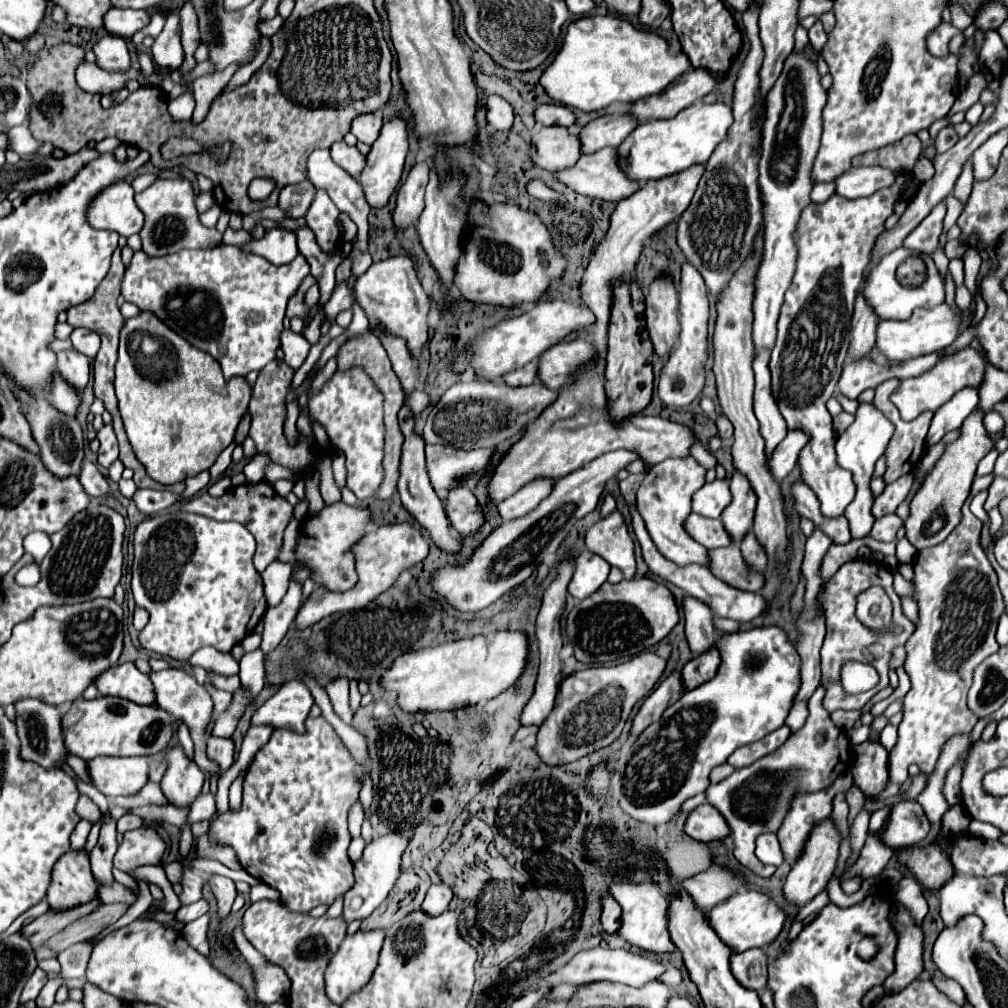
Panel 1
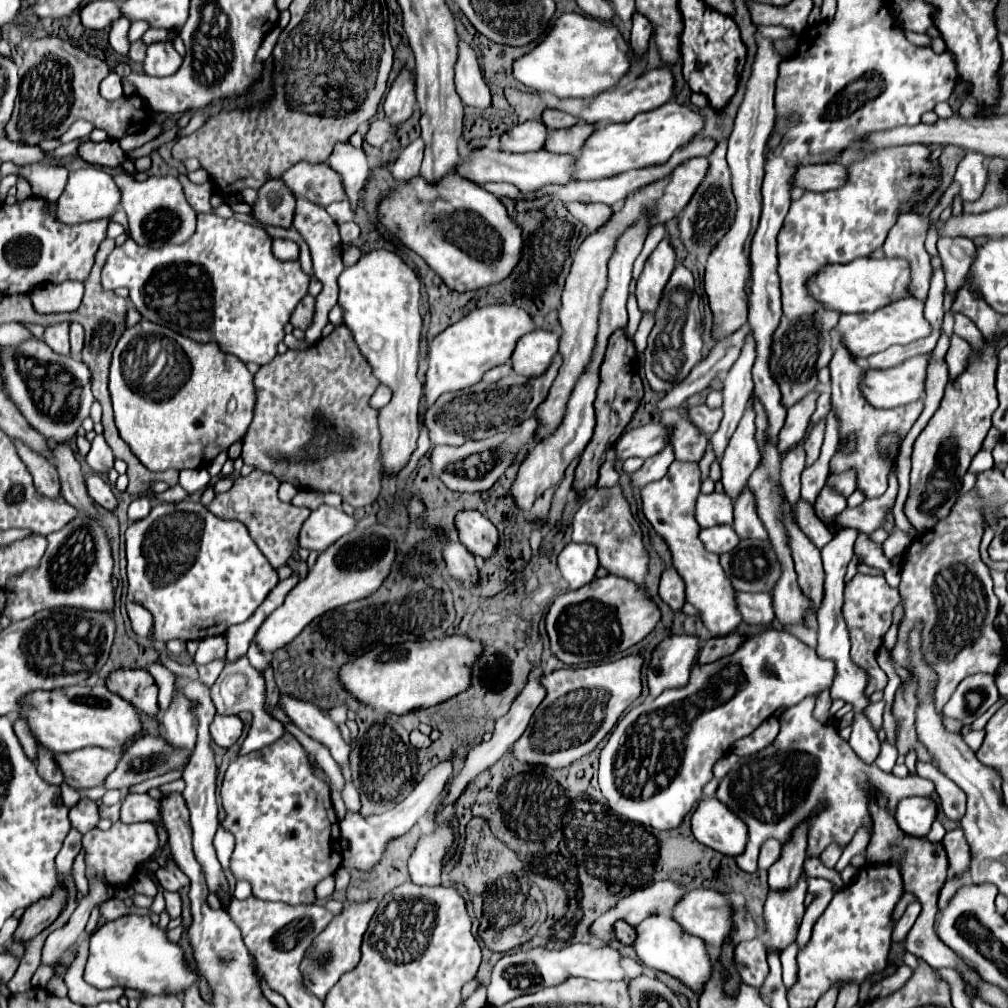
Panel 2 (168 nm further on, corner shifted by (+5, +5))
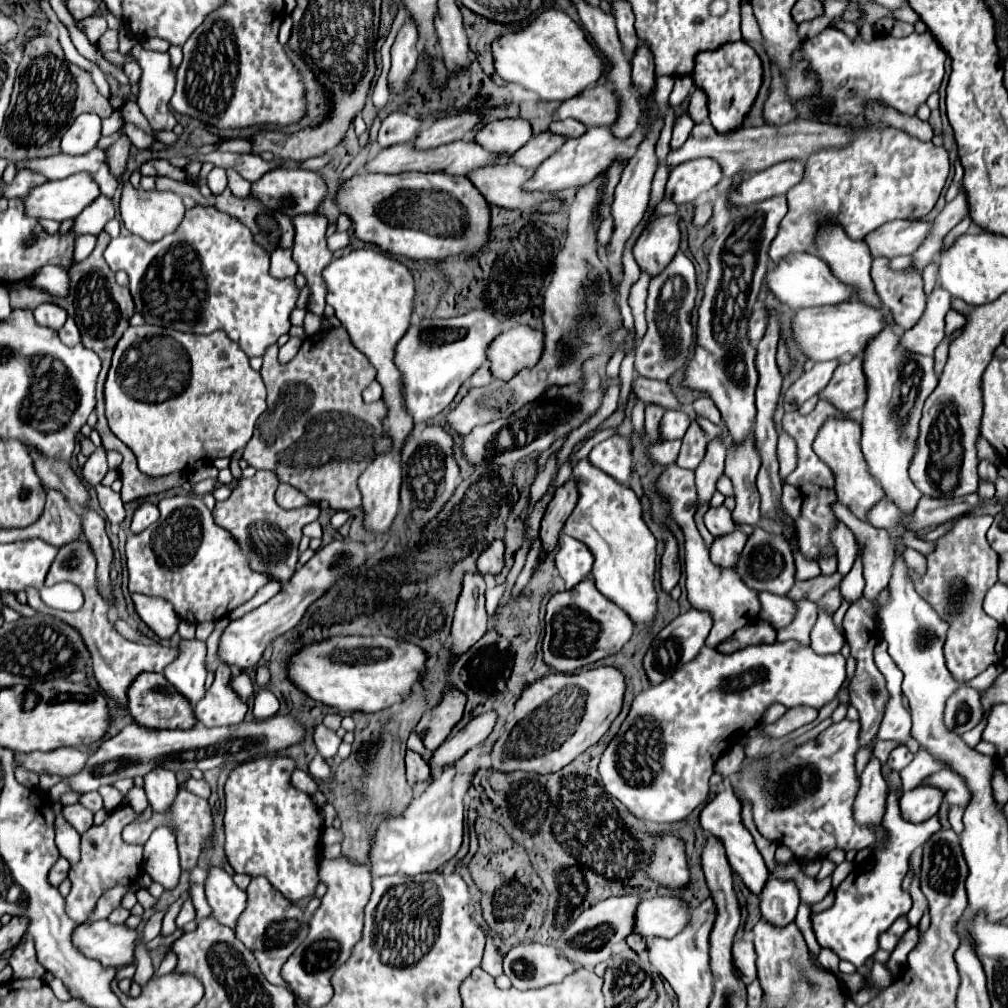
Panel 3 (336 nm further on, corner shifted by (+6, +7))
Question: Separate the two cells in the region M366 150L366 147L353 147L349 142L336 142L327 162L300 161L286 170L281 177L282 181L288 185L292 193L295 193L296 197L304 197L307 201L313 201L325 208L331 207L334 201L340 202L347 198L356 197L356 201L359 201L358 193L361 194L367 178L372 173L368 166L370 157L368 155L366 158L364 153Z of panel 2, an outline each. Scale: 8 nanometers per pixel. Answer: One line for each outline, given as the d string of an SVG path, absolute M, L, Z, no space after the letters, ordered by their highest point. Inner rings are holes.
M336 142L327 160L330 167L340 175L348 199L356 197L356 201L359 201L358 193L361 194L367 178L372 173L368 166L370 157L368 155L366 158L364 153L366 150L366 147L353 147L349 142Z
M303 160L286 170L282 181L295 193L318 205L331 207L335 201L347 199L342 179L328 162Z

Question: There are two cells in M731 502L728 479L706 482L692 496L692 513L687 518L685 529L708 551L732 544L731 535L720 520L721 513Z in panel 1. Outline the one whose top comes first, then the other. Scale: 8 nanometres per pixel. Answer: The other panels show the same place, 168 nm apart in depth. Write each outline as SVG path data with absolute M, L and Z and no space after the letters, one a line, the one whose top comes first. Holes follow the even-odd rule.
M716 479L706 482L702 489L693 494L692 513L702 518L720 519L721 513L731 502L728 479Z
M691 513L685 523L688 534L708 551L732 544L731 535L724 529L720 519L702 518Z

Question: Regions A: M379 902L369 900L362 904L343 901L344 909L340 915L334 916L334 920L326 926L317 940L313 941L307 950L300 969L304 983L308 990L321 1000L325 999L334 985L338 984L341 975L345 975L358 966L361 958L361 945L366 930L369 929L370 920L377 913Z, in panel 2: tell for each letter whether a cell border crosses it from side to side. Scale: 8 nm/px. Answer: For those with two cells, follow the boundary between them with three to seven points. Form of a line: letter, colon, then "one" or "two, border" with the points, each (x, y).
A: one

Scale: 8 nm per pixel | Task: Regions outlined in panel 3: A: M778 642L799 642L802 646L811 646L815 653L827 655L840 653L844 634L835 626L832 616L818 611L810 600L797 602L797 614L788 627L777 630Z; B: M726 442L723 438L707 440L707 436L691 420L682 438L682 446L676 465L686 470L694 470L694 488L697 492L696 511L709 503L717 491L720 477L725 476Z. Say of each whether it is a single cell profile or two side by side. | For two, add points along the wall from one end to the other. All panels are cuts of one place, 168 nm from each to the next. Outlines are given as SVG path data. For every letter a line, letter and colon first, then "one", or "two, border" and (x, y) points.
A: two, border (819, 611), (810, 630), (810, 645)
B: two, border (708, 440), (703, 458), (694, 470)

